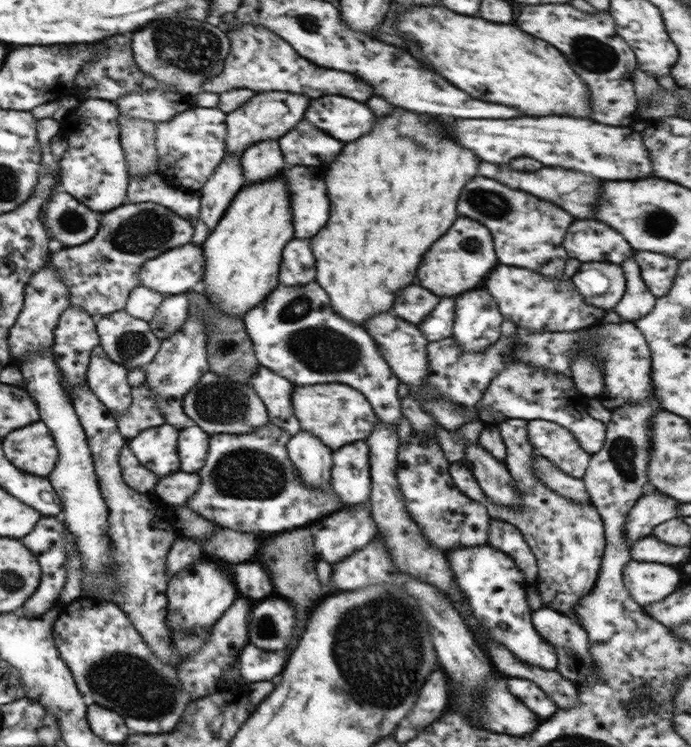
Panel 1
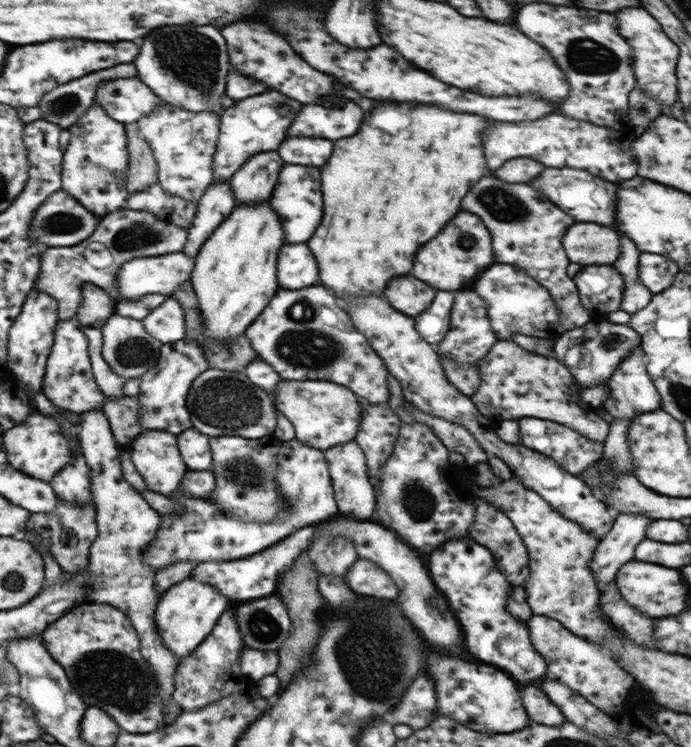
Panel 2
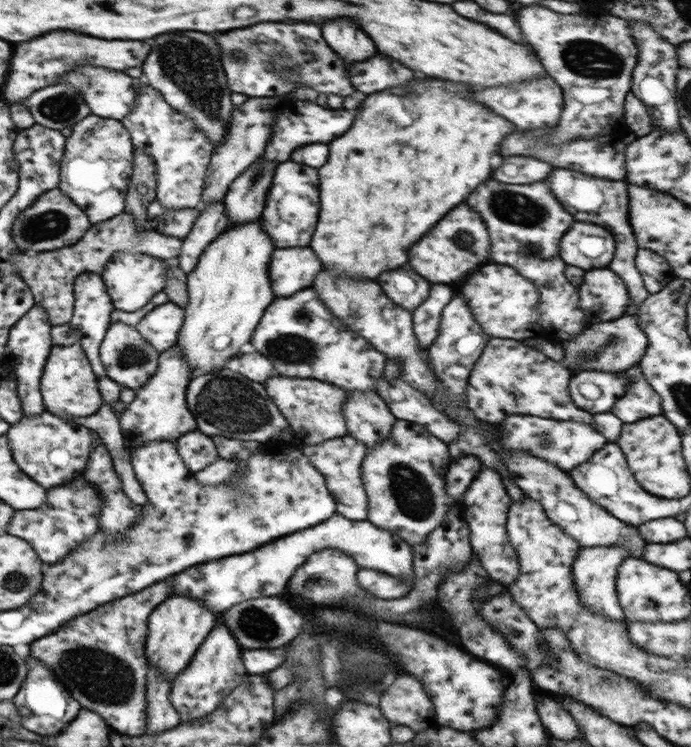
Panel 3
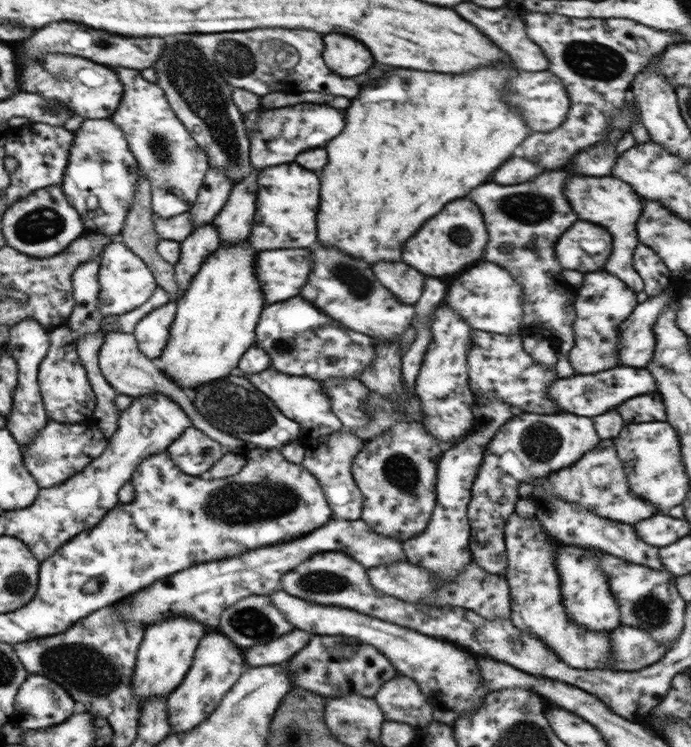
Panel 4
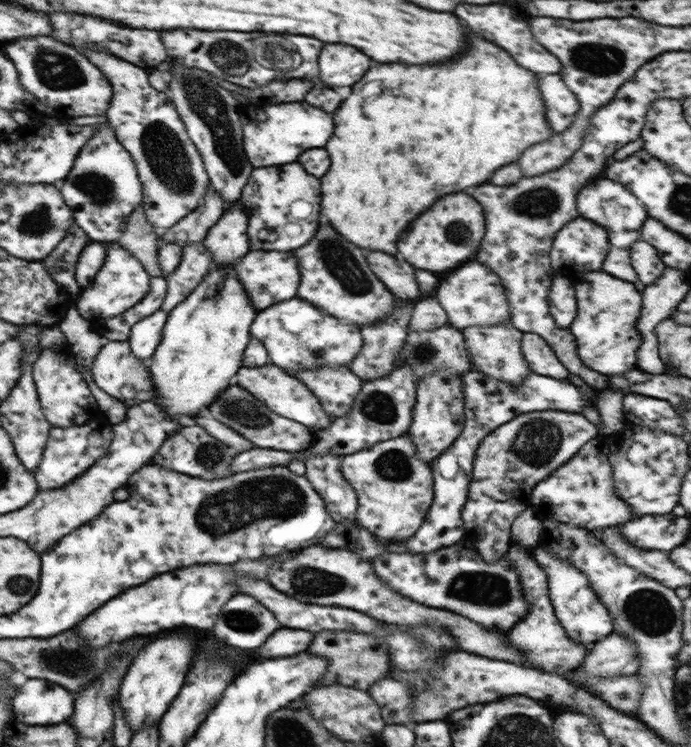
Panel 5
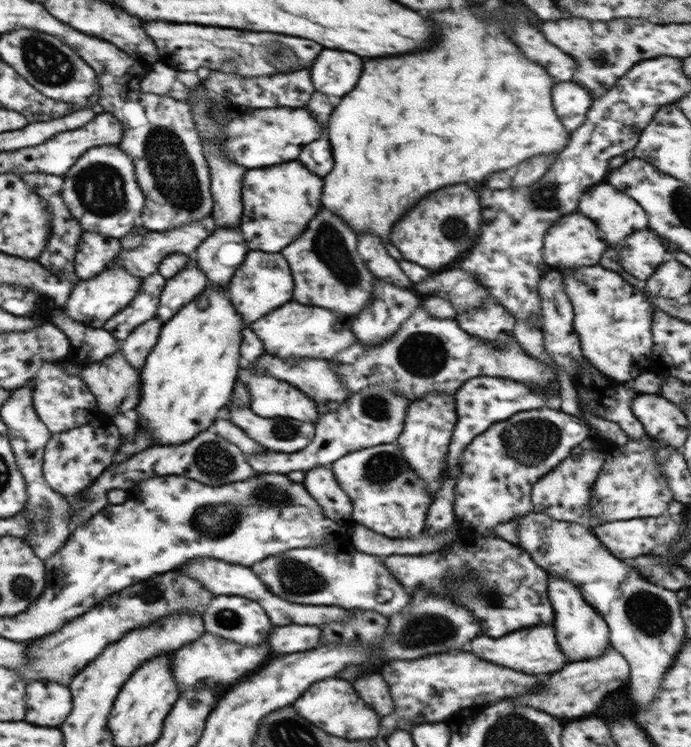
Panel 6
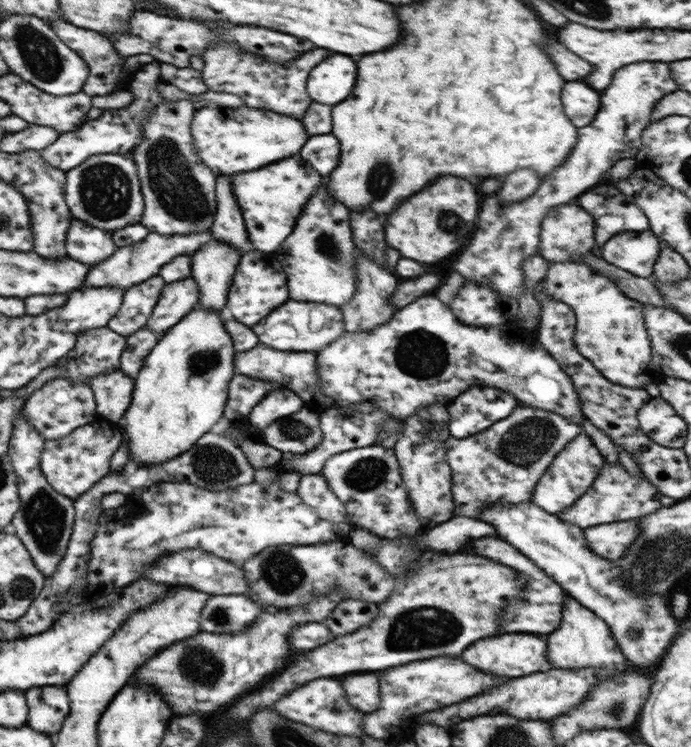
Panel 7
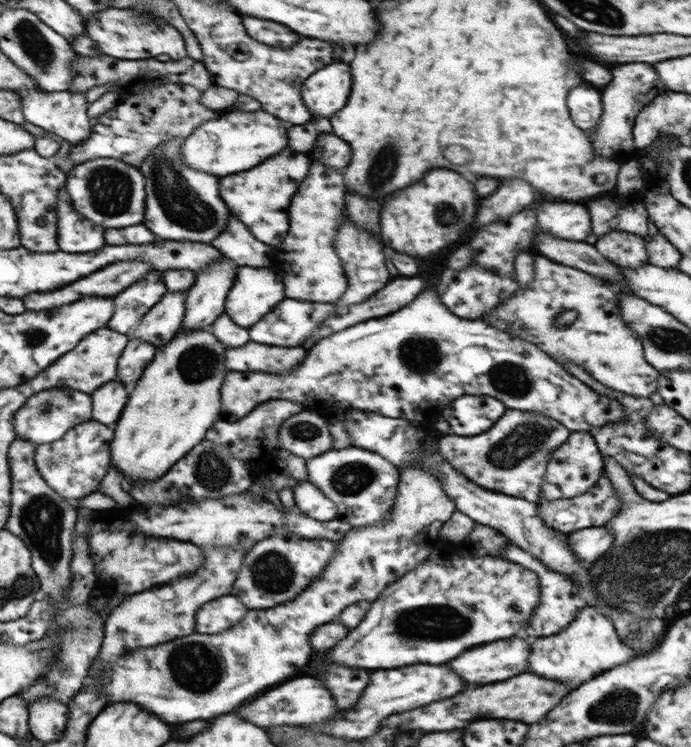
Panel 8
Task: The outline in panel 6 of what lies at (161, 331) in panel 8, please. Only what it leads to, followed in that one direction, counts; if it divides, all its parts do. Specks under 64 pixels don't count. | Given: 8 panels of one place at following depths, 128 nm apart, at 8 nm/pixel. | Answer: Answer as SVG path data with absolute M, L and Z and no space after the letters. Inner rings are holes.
M191 255L184 270L167 280L160 295L157 319L168 322L183 306L207 289L208 279L197 267L194 256Z

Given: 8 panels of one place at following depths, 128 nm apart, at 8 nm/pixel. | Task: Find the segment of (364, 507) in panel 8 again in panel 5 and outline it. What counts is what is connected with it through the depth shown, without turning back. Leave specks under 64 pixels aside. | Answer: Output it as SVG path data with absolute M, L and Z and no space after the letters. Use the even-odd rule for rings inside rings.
M408 433L383 440L352 454L341 455L343 477L357 494L355 520L382 540L404 542L420 528L433 501L433 472L430 463L416 456Z

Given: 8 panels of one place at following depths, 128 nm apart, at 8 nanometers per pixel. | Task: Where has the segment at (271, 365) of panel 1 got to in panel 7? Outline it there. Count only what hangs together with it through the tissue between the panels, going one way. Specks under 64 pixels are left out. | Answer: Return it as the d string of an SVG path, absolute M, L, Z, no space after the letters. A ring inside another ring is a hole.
M288 300L286 304L278 306L272 314L268 314L264 320L260 320L251 329L256 332L258 340L274 350L284 352L316 352L338 336L344 334L344 320L342 312L331 304L308 304L308 302L296 302Z

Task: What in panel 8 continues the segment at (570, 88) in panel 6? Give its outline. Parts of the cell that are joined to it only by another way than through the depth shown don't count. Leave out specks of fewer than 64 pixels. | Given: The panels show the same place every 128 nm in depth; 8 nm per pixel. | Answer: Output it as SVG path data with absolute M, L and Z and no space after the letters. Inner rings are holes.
M585 83L572 88L567 105L573 123L585 133L591 134L603 113L601 89Z

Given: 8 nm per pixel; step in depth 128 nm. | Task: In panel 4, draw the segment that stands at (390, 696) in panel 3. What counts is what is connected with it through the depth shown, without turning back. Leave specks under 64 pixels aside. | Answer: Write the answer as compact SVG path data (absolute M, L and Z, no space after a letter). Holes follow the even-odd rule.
M402 675L386 682L374 700L382 709L386 721L406 722L416 730L432 722L432 708L418 684Z

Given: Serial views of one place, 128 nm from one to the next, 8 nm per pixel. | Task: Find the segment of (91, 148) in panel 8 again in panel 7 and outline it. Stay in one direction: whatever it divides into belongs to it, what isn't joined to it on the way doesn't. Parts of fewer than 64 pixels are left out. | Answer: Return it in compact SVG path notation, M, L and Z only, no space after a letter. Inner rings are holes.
M152 62L152 64L149 63L144 66L144 70L142 68L138 69L134 74L134 78L132 78L134 81L135 96L128 106L105 110L97 119L84 122L72 132L60 134L58 139L52 145L48 146L48 149L39 152L40 158L48 166L68 173L72 171L72 168L76 168L76 166L79 166L79 164L84 163L84 161L95 155L116 154L131 157L130 153L145 138L143 126L145 125L145 120L149 117L149 112L159 104L171 102L170 99L164 98L161 95L157 87L159 78L158 62L156 62L156 68L154 68L154 62Z

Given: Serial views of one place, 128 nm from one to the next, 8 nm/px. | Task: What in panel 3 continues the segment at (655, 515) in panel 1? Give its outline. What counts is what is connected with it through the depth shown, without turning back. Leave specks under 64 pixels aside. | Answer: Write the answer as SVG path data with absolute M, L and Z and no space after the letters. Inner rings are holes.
M619 544L619 546L594 546L580 547L575 561L572 563L571 573L575 589L580 592L579 602L584 608L605 616L612 621L624 621L625 614L620 606L615 580L618 572L618 565L625 558L630 557L629 550Z

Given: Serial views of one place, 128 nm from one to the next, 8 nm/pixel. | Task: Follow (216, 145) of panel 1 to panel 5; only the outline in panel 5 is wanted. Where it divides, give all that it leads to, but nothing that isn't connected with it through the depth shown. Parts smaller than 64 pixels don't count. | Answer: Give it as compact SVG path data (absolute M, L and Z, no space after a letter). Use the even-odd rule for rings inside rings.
M86 46L82 49L82 54L99 68L99 71L108 78L108 82L111 84L112 98L109 100L105 112L108 119L107 124L114 129L118 141L136 163L137 174L142 184L143 204L147 220L159 232L174 227L176 223L202 205L202 200L209 188L209 177L202 156L198 153L196 145L190 140L186 125L176 110L176 105L170 100L167 92L158 91L148 83L149 70L142 70L126 60L120 60L106 50L94 50Z

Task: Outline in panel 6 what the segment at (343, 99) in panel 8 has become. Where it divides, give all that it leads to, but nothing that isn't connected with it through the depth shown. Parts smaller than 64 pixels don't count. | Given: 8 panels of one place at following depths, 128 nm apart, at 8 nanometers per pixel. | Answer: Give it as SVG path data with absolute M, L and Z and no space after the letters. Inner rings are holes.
M322 50L310 68L315 90L334 98L348 94L356 86L360 72L360 56L336 50Z

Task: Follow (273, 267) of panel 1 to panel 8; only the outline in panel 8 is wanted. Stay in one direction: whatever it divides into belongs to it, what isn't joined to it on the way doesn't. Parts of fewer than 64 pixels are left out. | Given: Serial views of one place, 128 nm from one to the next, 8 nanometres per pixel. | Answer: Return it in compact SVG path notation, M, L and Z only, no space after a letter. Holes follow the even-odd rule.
M208 328L180 330L168 344L157 347L155 357L137 380L114 425L110 462L111 466L122 472L124 485L162 478L172 468L172 464L176 464L180 458L184 458L186 452L194 448L194 444L204 440L206 430L212 428L216 414L220 412L220 384L228 372L224 368L224 348L225 344L218 342Z

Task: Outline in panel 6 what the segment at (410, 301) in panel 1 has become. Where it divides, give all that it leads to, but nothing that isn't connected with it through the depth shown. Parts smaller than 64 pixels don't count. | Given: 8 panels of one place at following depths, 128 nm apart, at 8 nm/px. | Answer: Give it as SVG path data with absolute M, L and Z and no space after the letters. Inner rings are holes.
M360 234L357 244L357 251L375 278L380 277L380 280L384 280L384 282L398 284L398 287L404 286L405 289L406 286L410 286L408 276L400 270L396 259L388 256L388 252L378 236Z

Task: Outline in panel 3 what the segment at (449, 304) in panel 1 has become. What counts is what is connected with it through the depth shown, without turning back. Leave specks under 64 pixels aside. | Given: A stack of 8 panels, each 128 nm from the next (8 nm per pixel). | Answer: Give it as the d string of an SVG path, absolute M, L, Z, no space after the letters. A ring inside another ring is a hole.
M432 284L430 296L412 311L413 331L419 348L427 348L438 336L438 327L442 309L456 295L456 288L444 284Z

